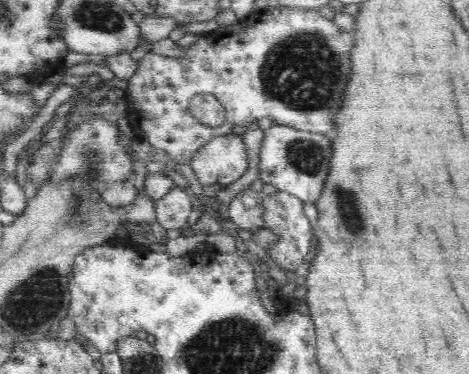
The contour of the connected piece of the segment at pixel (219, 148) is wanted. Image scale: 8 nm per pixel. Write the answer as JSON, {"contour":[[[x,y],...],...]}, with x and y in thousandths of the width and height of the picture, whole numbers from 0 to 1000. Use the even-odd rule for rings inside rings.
{"contour":[[[465,361],[431,388],[401,436],[426,492],[463,505],[495,492],[533,447],[520,374],[503,361]]]}

